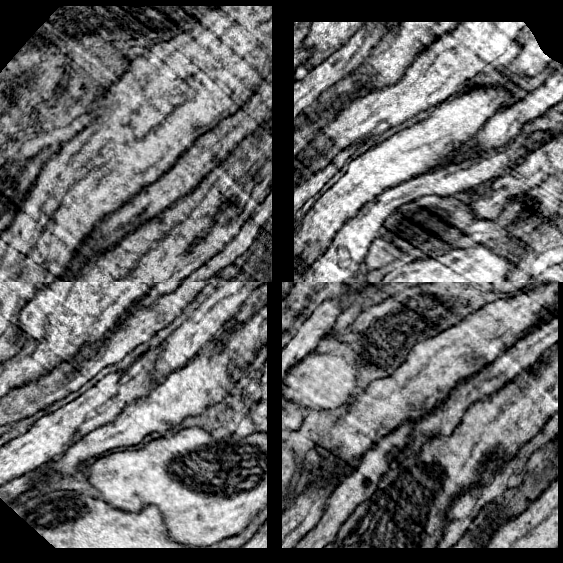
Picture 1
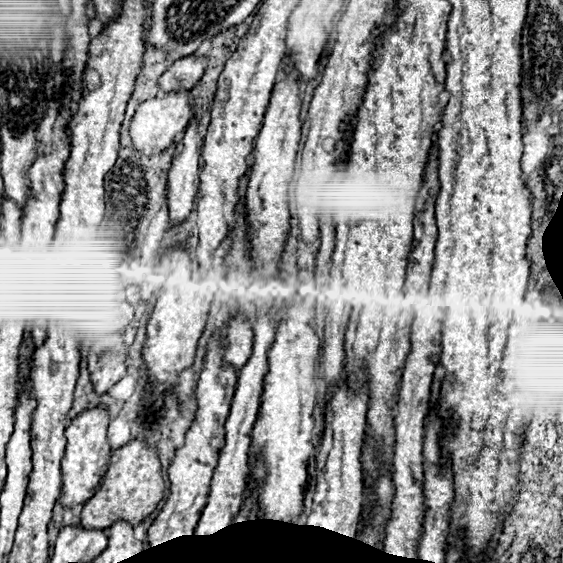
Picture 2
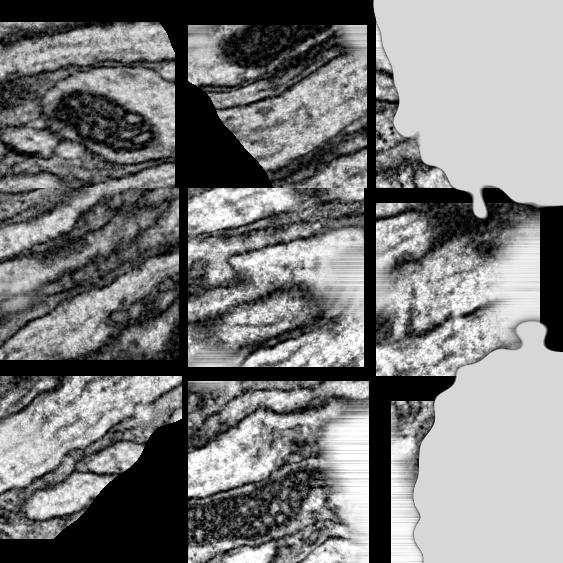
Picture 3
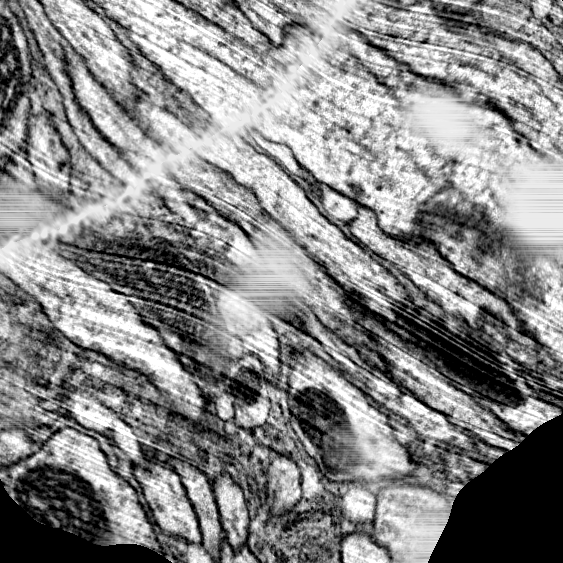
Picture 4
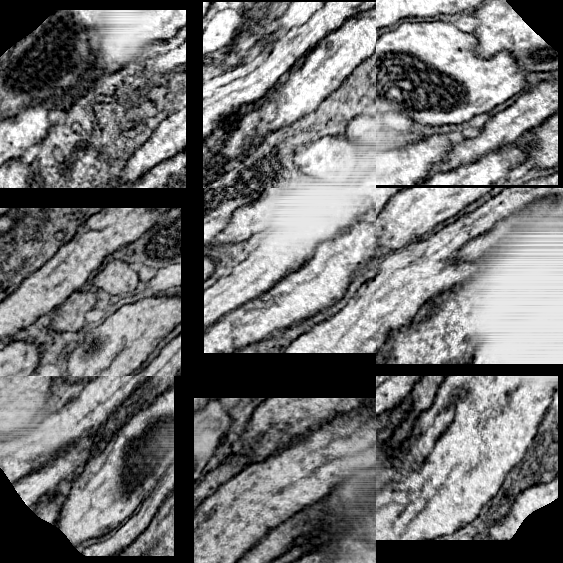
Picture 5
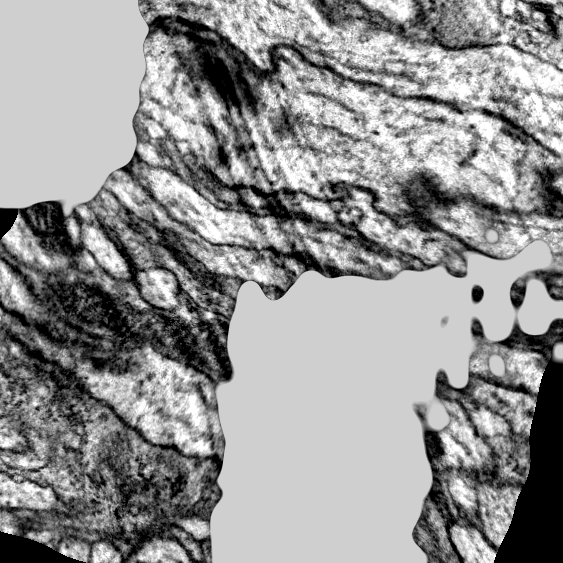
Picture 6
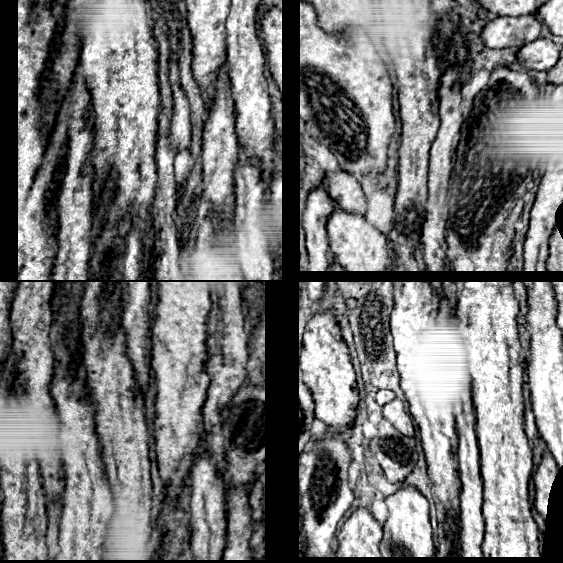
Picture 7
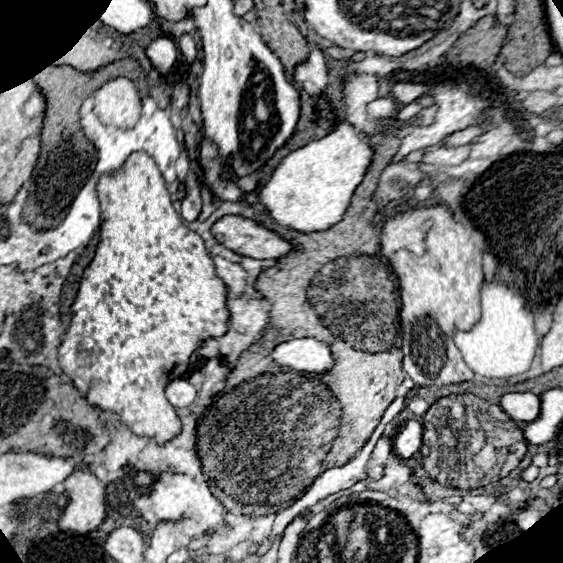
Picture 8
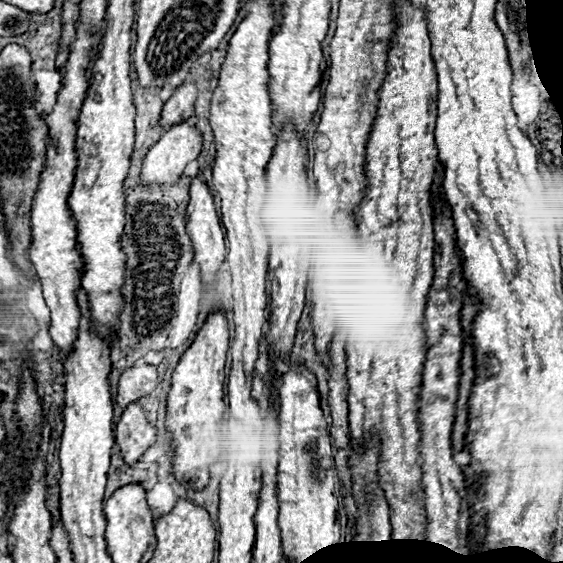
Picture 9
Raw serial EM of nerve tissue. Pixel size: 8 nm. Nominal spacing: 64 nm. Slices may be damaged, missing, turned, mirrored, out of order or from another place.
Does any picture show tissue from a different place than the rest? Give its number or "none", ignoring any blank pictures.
8

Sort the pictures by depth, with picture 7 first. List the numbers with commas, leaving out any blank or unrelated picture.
7, 1, 2, 9, 5, 3, 6, 4

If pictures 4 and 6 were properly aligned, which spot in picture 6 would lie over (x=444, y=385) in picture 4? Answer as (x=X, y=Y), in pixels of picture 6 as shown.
(x=518, y=356)

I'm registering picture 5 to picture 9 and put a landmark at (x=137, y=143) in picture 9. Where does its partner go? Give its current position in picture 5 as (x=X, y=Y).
(x=313, y=120)

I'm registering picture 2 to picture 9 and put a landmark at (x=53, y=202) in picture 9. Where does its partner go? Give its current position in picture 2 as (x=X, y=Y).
(x=54, y=122)

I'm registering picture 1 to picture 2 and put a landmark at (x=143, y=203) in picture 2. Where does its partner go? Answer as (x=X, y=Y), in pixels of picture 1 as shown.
(x=369, y=329)

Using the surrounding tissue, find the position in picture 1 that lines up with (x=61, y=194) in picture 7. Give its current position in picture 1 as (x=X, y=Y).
(x=88, y=229)

